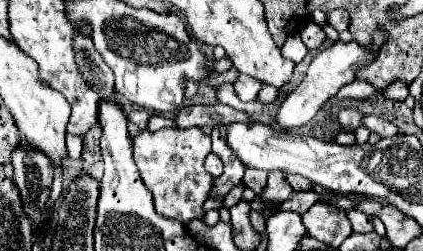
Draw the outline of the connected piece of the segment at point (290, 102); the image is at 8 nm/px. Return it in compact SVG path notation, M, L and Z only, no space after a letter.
M377 32L377 34L373 36L373 48L371 48L371 52L367 52L367 50L365 50L363 46L359 46L357 42L349 42L349 44L345 44L345 42L335 42L333 46L325 48L323 52L319 52L319 54L313 58L313 62L311 62L305 80L283 100L283 104L281 104L281 108L279 108L277 116L275 116L273 128L285 132L285 130L291 130L291 128L297 128L297 126L307 124L307 122L321 110L321 106L323 106L329 98L333 98L333 96L337 94L337 90L339 90L341 86L345 86L345 84L349 84L349 82L355 80L357 68L363 66L363 64L369 64L369 62L373 60L373 52L375 52L383 42L385 42L385 34L383 34L383 32Z

